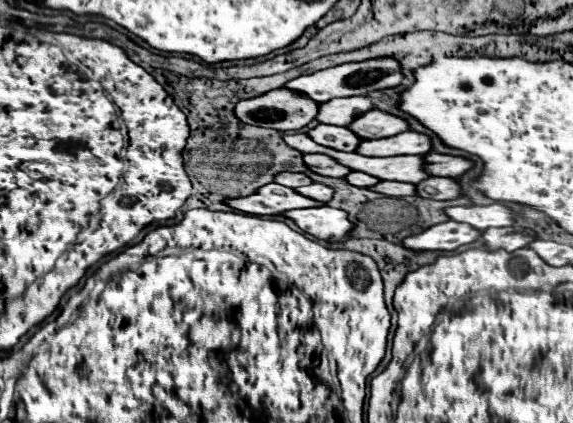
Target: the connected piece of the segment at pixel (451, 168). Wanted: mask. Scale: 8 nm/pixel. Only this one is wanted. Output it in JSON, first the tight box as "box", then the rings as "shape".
{"box":[425,153,475,177],"shape":[[[429,153],[425,159],[425,171],[429,171],[429,175],[439,175],[439,177],[461,177],[473,165],[475,163],[471,159],[459,155]]]}

